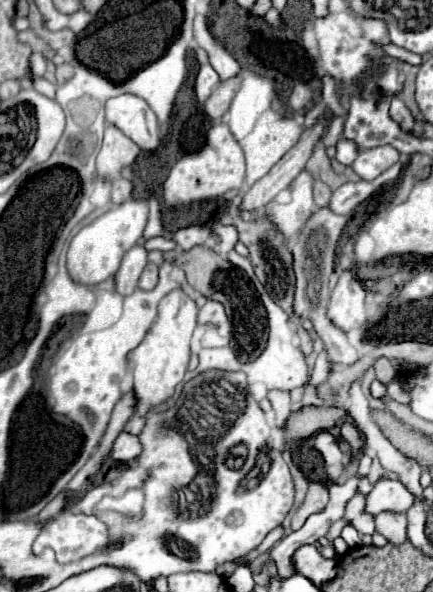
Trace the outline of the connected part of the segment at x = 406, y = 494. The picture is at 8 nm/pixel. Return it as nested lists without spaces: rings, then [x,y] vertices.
[[[380,480],[366,496],[366,510],[374,516],[382,510],[406,512],[414,500],[414,494],[400,480]]]

